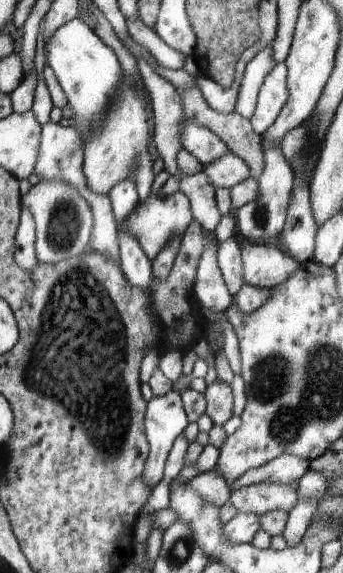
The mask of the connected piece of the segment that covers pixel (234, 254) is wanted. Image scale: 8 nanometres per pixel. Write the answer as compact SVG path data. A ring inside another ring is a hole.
M234 238L218 243L216 260L228 292L234 296L245 284L242 276L244 270L242 249Z

